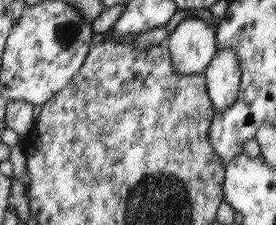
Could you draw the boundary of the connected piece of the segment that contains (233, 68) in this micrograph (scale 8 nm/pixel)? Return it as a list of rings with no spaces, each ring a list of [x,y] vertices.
[[[218,50],[203,73],[215,109],[224,111],[236,101],[242,75],[240,59],[235,50]]]

